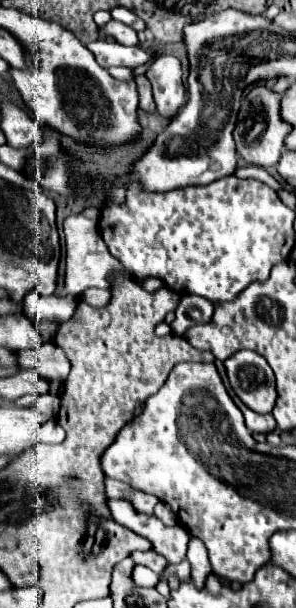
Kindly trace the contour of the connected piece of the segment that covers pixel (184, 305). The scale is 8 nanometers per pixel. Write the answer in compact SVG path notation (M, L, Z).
M183 295L181 303L175 311L175 321L171 323L171 331L179 337L183 337L183 333L199 323L209 323L213 315L213 303L197 297L197 295Z

